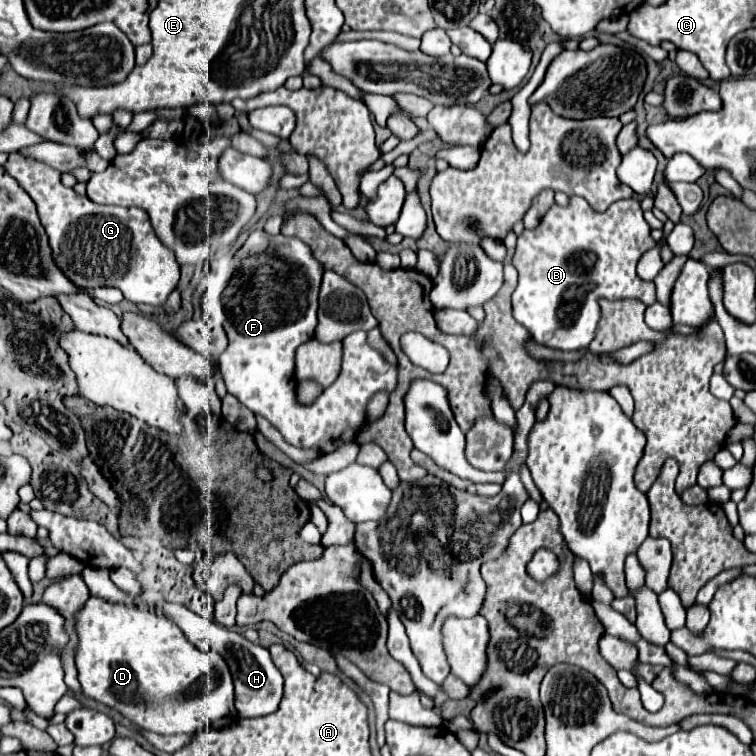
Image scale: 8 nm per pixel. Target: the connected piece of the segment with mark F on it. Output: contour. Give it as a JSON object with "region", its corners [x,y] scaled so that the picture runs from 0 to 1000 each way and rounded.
{"region":[[[335,304],[300,349],[295,344],[282,347],[269,370],[269,399],[290,397],[298,415],[295,434],[303,455],[290,471],[290,492],[300,519],[332,545],[353,553],[382,587],[393,593],[417,590],[433,601],[470,579],[483,561],[483,537],[496,519],[522,516],[525,484],[512,481],[485,455],[483,439],[467,439],[454,450],[454,484],[446,503],[411,537],[393,534],[388,497],[390,463],[414,447],[425,368],[427,352],[398,317]]]}

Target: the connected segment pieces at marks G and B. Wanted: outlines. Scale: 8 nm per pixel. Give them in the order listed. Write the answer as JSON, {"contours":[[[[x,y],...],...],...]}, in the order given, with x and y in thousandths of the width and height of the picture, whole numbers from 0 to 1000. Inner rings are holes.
{"contours":[[[[15,201],[9,214],[4,217],[9,230],[36,251],[36,257],[44,262],[54,296],[65,312],[65,325],[70,331],[73,349],[83,362],[104,381],[115,381],[118,389],[123,389],[126,381],[131,378],[149,378],[163,384],[163,392],[179,402],[200,402],[200,405],[213,405],[218,402],[221,392],[231,384],[237,373],[237,349],[231,347],[229,333],[210,320],[205,312],[194,283],[184,275],[160,275],[160,272],[134,272],[120,267],[115,259],[104,259],[97,249],[86,249],[81,243],[81,228],[60,220],[57,214],[30,206],[25,201]]],[[[755,259],[750,272],[737,272],[737,270],[731,270],[731,272],[724,278],[724,283],[718,286],[718,291],[713,294],[710,302],[705,302],[705,304],[692,304],[692,310],[684,312],[684,331],[681,331],[681,339],[679,339],[679,344],[676,344],[679,352],[681,352],[684,360],[687,360],[687,376],[684,376],[681,386],[676,389],[679,421],[700,437],[700,442],[705,444],[705,450],[708,450],[710,455],[718,455],[718,458],[726,458],[726,460],[737,460],[737,463],[769,463],[769,460],[776,460],[779,452],[782,452],[784,444],[787,444],[784,439],[787,439],[790,426],[792,426],[792,413],[795,413],[792,397],[795,397],[795,394],[803,394],[803,397],[843,394],[843,397],[848,397],[854,405],[860,405],[868,398],[865,373],[848,370],[848,368],[843,365],[843,360],[840,360],[840,352],[843,352],[845,341],[848,341],[856,331],[861,331],[861,328],[866,328],[866,317],[861,315],[861,302],[858,302],[858,296],[856,296],[853,288],[851,288],[851,278],[848,278],[848,272],[845,272],[845,265],[840,265],[840,262],[819,265],[819,267],[808,270],[800,280],[787,280],[787,278],[784,278],[771,262],[766,262],[766,259]]]]}

